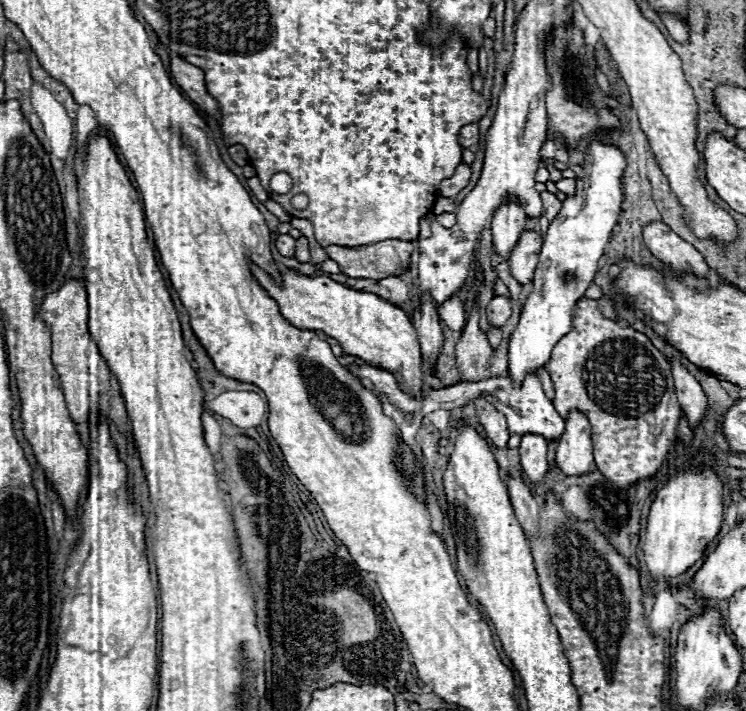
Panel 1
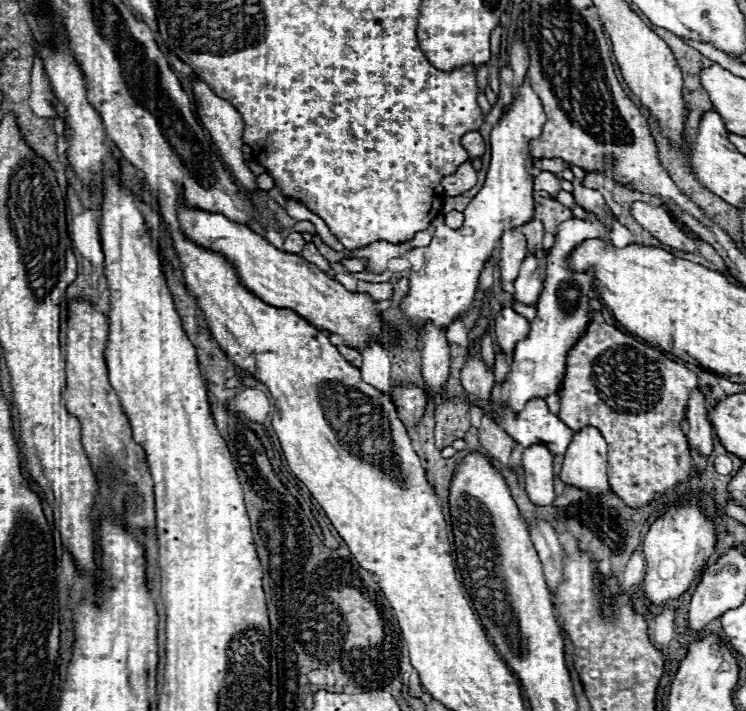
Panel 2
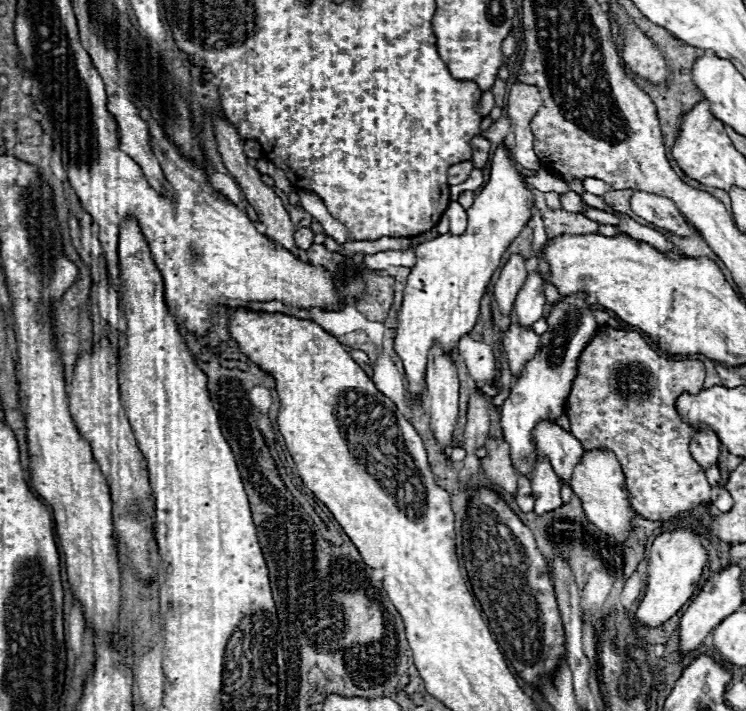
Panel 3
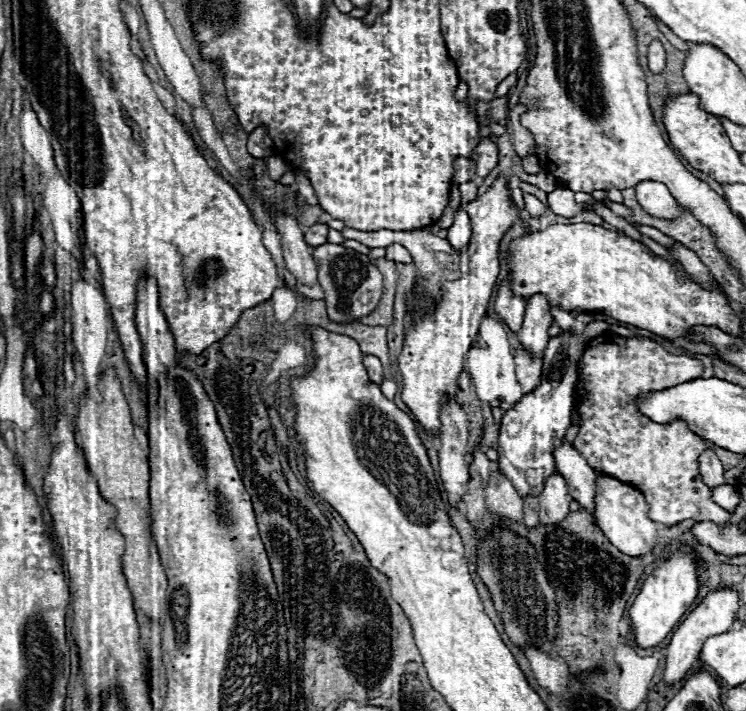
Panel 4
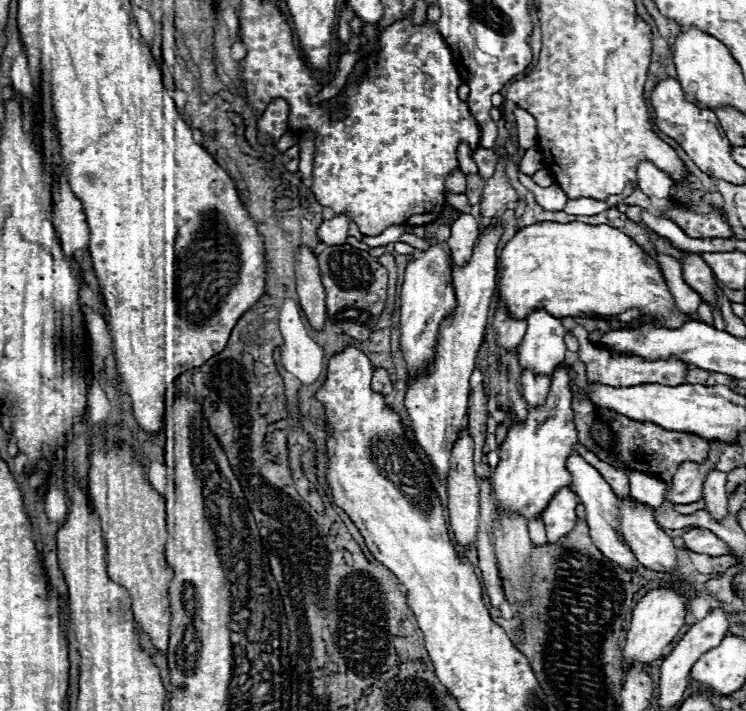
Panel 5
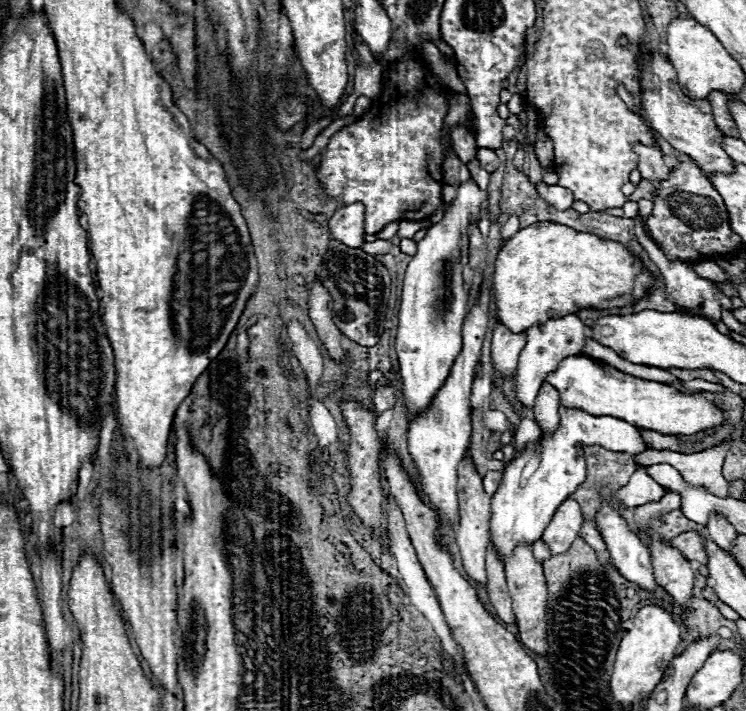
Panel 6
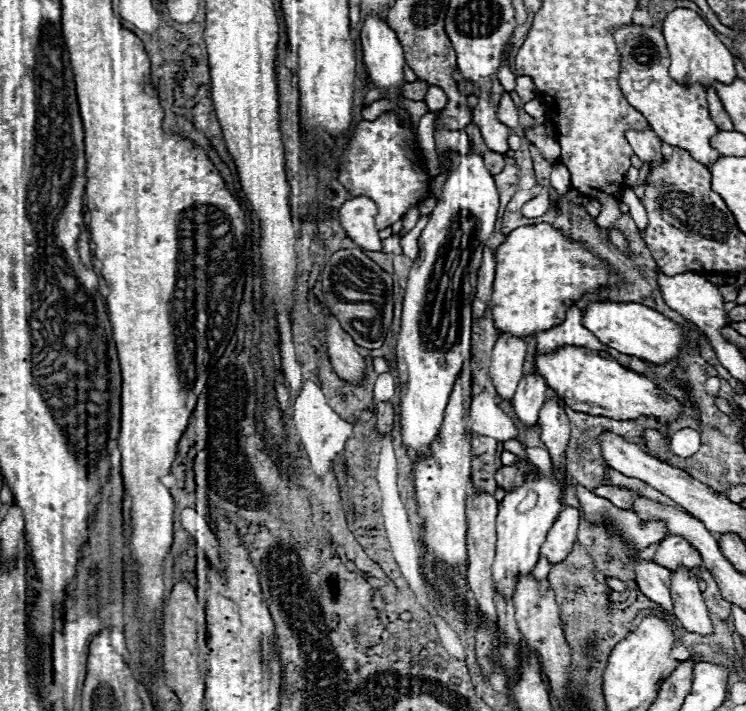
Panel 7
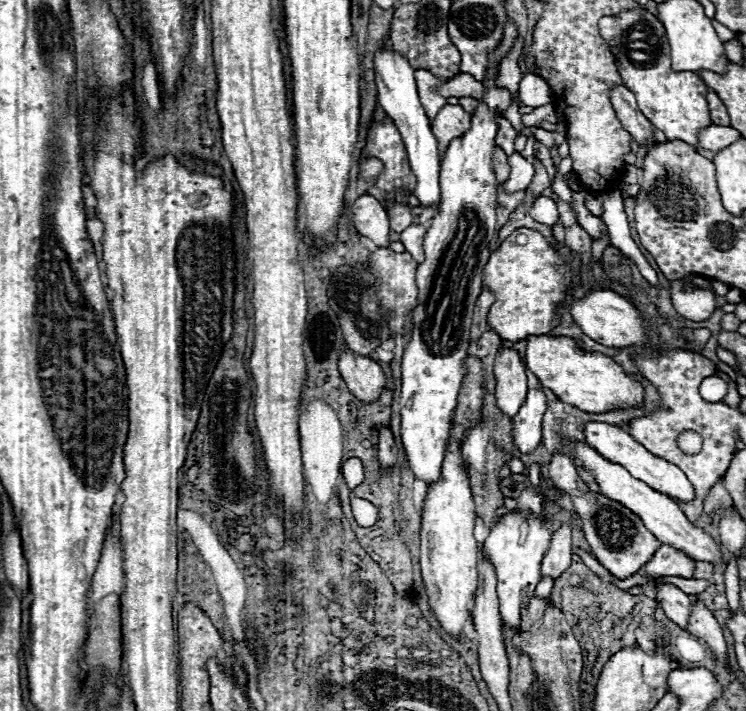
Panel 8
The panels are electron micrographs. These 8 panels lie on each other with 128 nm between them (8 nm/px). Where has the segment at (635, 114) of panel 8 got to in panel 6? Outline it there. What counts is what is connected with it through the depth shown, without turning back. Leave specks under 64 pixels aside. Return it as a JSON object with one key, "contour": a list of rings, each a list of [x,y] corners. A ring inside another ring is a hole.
{"contour":[[[640,142],[634,144],[634,152],[638,154],[638,170],[642,178],[648,178],[652,184],[668,178],[670,168],[664,164],[664,154],[658,146],[644,146]]]}

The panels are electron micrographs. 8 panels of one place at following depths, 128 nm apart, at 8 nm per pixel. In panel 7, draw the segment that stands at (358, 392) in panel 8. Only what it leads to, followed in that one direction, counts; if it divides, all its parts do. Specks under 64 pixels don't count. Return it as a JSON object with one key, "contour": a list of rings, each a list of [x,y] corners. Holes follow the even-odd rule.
{"contour":[[[328,316],[326,344],[336,374],[350,384],[360,384],[366,374],[366,360],[356,352],[356,344],[352,336],[340,328],[334,316]]]}

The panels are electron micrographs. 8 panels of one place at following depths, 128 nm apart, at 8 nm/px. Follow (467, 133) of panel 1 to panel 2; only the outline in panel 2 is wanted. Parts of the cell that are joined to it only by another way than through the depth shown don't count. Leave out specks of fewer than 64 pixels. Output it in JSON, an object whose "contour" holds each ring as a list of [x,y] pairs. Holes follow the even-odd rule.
{"contour":[[[468,132],[468,134],[462,138],[462,146],[468,150],[470,160],[480,158],[480,156],[484,154],[484,150],[486,150],[486,144],[484,144],[484,140],[482,140],[482,136],[480,136],[478,132]]]}

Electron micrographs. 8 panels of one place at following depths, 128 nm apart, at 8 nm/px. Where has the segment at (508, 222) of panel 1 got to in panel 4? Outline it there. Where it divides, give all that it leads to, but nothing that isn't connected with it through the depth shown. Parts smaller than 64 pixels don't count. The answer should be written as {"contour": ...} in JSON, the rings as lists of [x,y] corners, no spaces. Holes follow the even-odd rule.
{"contour":[[[506,280],[500,286],[498,296],[494,300],[494,312],[496,312],[496,316],[512,332],[518,332],[522,328],[522,322],[524,322],[524,310],[526,310],[526,298],[514,296],[512,290],[510,290],[510,280]]]}

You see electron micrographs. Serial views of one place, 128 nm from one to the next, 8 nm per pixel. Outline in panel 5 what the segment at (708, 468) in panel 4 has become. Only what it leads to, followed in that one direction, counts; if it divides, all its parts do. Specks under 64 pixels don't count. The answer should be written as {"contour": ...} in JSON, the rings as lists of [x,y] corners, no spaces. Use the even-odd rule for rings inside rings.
{"contour":[[[714,470],[708,474],[708,480],[704,484],[704,500],[706,500],[706,510],[712,514],[716,522],[724,520],[728,514],[728,494],[724,486],[726,486],[724,472]]]}

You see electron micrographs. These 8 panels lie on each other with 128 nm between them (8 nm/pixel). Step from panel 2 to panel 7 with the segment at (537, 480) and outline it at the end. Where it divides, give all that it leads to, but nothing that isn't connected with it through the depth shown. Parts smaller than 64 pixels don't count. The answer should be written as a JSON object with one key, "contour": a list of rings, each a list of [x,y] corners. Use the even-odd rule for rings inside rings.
{"contour":[[[566,506],[560,516],[556,518],[554,526],[548,532],[546,542],[542,544],[540,554],[550,562],[564,562],[564,558],[570,554],[574,542],[576,542],[576,532],[580,524],[580,510]]]}

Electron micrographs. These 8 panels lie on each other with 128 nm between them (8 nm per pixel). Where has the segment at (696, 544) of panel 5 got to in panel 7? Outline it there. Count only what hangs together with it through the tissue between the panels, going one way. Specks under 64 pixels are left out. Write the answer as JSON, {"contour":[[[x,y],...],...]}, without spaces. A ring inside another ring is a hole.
{"contour":[[[666,536],[658,544],[656,556],[652,560],[668,570],[678,570],[680,566],[692,570],[696,566],[702,566],[700,554],[680,536]]]}

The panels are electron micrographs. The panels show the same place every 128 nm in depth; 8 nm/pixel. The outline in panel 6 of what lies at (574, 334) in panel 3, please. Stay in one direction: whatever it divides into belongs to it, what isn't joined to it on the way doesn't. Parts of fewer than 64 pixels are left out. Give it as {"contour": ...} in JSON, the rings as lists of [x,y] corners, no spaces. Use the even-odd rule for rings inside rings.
{"contour":[[[560,406],[560,428],[552,436],[542,434],[534,446],[528,446],[518,458],[514,458],[502,474],[498,492],[492,496],[492,546],[502,562],[512,556],[516,546],[532,546],[540,540],[544,526],[548,526],[558,506],[586,480],[584,446],[588,444],[600,444],[614,452],[632,454],[646,448],[640,430],[624,420],[612,416],[592,416],[576,408]]]}

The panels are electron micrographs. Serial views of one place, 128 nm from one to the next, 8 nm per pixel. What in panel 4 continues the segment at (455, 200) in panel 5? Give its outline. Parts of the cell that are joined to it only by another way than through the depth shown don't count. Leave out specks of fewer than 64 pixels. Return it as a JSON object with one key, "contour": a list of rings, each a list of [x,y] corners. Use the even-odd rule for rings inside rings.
{"contour":[[[500,176],[490,190],[474,202],[464,202],[462,210],[468,212],[472,220],[472,238],[470,244],[456,252],[447,239],[431,232],[431,227],[417,230],[378,230],[378,232],[360,232],[346,228],[342,234],[348,240],[358,240],[368,248],[386,248],[390,244],[402,244],[410,250],[416,264],[416,284],[422,284],[432,296],[434,306],[422,320],[416,320],[404,338],[404,348],[398,358],[398,368],[402,374],[402,400],[432,436],[440,434],[440,406],[442,400],[452,394],[456,400],[460,386],[458,378],[464,368],[464,358],[472,348],[472,342],[478,338],[480,320],[486,314],[494,282],[500,270],[498,246],[506,230],[518,220],[518,208],[510,204],[510,190],[506,188],[504,178]]]}

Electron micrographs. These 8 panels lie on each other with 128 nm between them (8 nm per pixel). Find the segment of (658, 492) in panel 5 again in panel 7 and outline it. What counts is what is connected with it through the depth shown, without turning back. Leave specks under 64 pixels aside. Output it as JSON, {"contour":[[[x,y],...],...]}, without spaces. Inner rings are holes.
{"contour":[[[598,486],[598,488],[594,488],[594,494],[606,498],[606,500],[610,500],[614,506],[618,506],[618,508],[622,508],[622,510],[632,508],[634,490],[618,488],[618,486]]]}

